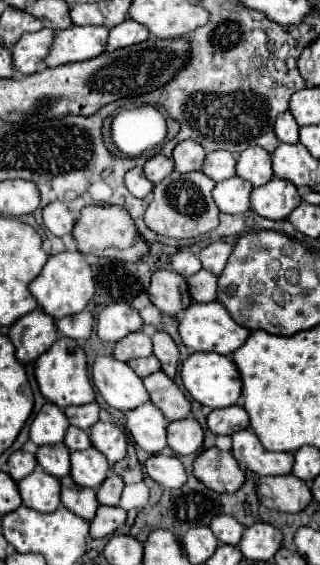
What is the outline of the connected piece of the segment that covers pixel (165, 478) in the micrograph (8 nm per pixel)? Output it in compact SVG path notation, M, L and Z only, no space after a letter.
M161 453L151 455L145 461L145 471L153 481L157 481L159 485L163 485L167 489L181 487L187 481L181 461L177 457L165 457Z

